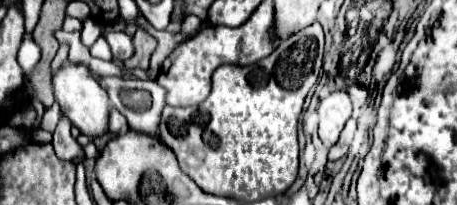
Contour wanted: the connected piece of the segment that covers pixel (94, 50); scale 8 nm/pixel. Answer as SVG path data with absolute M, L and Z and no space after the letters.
M97 39L93 45L91 45L91 55L97 57L97 59L105 59L105 61L113 61L113 55L111 55L111 47L107 45L105 39Z

